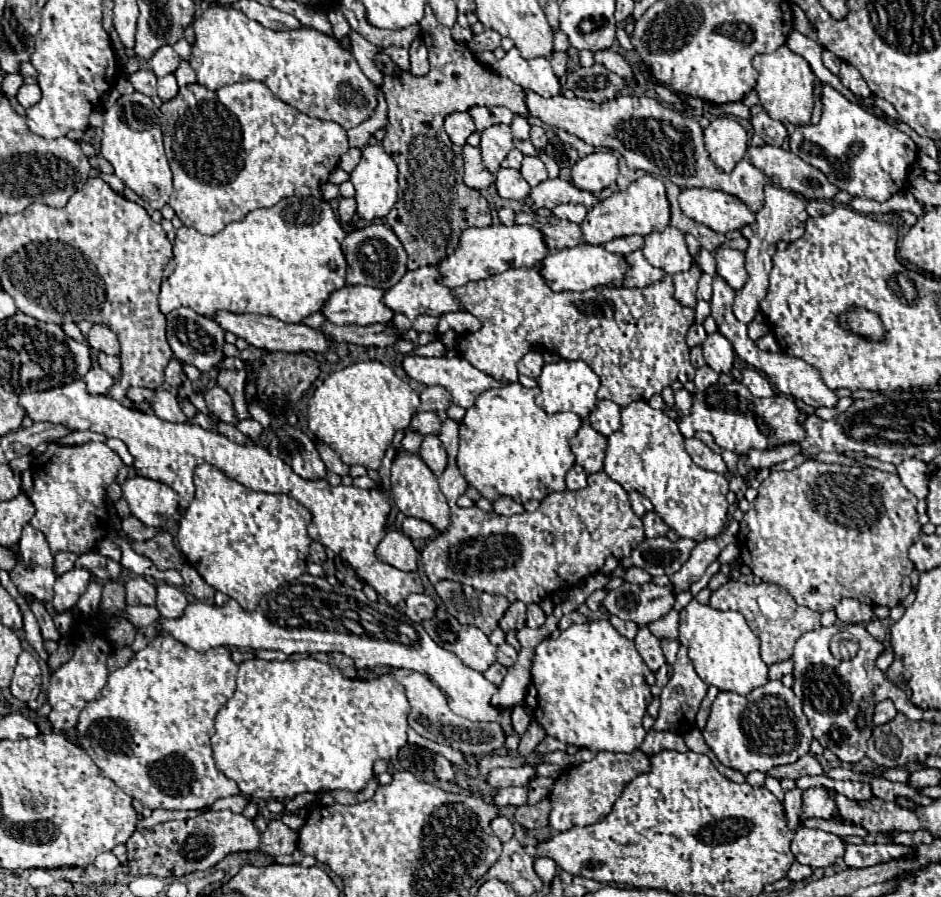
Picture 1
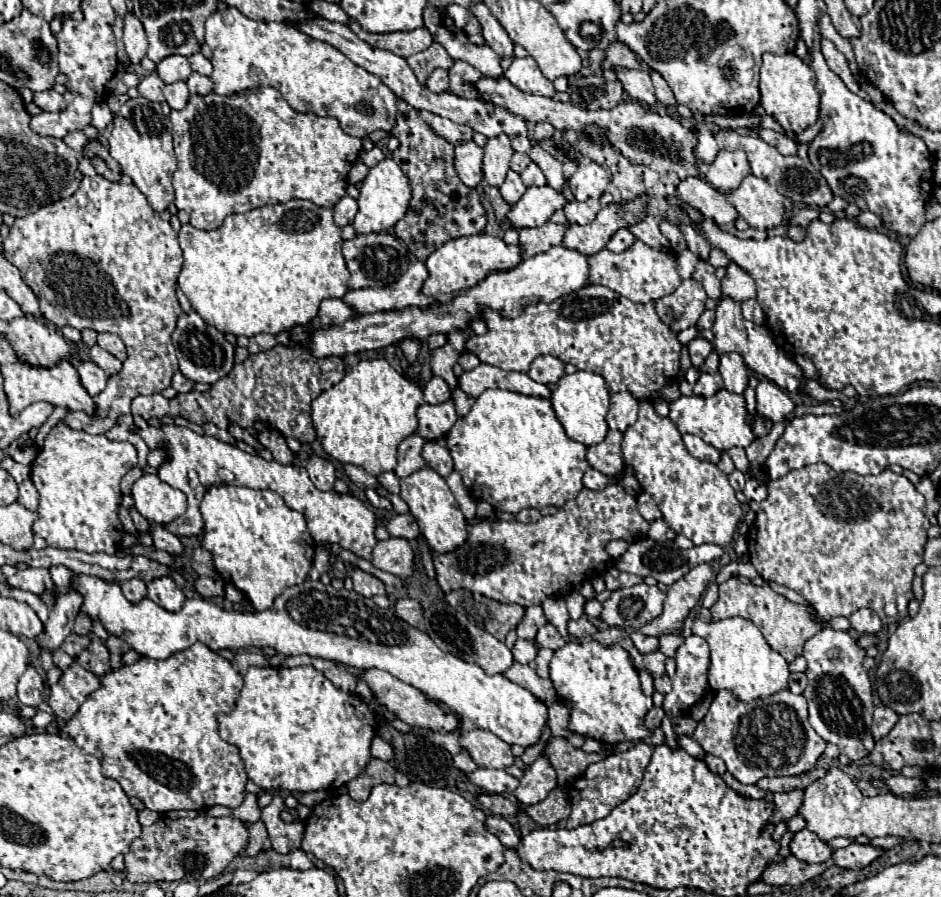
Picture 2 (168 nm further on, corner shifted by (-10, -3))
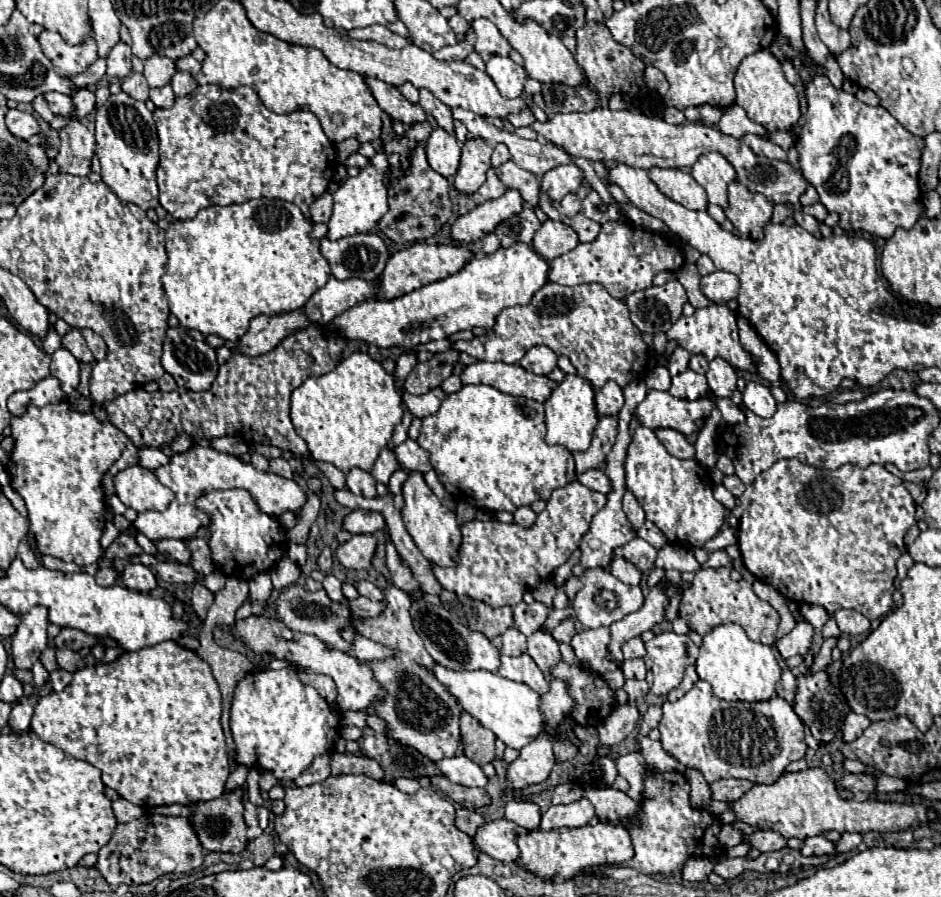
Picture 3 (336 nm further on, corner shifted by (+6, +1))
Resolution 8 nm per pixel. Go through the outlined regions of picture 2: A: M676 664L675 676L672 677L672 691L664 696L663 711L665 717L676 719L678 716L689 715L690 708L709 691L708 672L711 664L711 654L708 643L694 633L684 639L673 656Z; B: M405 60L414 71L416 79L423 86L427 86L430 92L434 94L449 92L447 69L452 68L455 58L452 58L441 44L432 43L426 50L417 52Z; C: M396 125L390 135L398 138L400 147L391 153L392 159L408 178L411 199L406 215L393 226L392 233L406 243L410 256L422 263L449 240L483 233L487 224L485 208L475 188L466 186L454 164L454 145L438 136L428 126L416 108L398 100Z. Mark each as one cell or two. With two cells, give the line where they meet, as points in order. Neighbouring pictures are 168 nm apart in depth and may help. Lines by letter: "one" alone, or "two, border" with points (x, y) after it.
A: one
B: two, border (446, 69), (437, 67), (427, 77), (426, 84)
C: one

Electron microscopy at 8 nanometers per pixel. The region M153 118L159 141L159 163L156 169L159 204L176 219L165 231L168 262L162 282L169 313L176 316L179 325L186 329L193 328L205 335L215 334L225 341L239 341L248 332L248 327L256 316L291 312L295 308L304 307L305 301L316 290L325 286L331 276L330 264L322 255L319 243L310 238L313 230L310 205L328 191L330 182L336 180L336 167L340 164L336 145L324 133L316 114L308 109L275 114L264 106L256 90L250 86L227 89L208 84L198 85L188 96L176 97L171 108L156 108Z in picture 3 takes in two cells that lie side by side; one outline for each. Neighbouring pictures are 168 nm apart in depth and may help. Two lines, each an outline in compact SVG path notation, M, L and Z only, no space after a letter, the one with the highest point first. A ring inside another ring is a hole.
M215 84L198 85L196 90L188 96L176 97L171 108L156 108L153 112L159 141L159 163L156 169L157 187L159 191L159 204L176 220L190 220L198 212L208 206L229 206L242 204L250 199L269 198L290 201L300 207L306 217L310 215L310 205L316 198L323 196L328 191L330 182L336 180L336 167L340 164L335 143L328 139L324 133L320 120L316 114L308 109L296 110L287 114L275 114L268 110L258 93L250 86L240 86L234 89L219 88Z
M269 198L250 199L229 206L208 206L190 220L175 220L165 231L168 262L162 277L169 313L186 329L215 334L225 341L239 341L256 316L304 307L305 301L325 286L331 276L330 264L322 255L319 243L310 238L312 230L313 222L296 204Z

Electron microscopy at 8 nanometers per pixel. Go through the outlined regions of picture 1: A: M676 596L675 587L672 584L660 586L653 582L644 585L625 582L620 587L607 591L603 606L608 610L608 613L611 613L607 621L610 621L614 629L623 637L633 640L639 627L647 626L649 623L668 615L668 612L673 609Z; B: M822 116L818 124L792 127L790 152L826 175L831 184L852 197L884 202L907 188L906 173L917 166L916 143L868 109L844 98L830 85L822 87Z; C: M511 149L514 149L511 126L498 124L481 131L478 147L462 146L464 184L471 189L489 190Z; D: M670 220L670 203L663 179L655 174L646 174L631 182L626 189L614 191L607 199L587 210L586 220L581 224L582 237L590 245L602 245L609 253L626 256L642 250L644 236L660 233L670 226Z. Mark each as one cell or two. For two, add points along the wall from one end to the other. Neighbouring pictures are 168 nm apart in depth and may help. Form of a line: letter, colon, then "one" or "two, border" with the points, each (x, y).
A: two, border (610, 614), (624, 620), (631, 620), (639, 626)
B: one
C: two, border (479, 146), (482, 163), (494, 174)
D: two, border (643, 237), (640, 234), (623, 235), (609, 240), (604, 245)

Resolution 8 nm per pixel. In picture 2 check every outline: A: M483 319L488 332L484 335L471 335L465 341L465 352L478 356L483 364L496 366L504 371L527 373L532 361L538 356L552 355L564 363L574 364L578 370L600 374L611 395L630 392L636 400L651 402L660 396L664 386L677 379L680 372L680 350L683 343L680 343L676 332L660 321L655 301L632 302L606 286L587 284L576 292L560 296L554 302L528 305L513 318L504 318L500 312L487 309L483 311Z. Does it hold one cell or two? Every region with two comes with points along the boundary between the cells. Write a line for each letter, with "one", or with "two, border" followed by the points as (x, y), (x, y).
A: one

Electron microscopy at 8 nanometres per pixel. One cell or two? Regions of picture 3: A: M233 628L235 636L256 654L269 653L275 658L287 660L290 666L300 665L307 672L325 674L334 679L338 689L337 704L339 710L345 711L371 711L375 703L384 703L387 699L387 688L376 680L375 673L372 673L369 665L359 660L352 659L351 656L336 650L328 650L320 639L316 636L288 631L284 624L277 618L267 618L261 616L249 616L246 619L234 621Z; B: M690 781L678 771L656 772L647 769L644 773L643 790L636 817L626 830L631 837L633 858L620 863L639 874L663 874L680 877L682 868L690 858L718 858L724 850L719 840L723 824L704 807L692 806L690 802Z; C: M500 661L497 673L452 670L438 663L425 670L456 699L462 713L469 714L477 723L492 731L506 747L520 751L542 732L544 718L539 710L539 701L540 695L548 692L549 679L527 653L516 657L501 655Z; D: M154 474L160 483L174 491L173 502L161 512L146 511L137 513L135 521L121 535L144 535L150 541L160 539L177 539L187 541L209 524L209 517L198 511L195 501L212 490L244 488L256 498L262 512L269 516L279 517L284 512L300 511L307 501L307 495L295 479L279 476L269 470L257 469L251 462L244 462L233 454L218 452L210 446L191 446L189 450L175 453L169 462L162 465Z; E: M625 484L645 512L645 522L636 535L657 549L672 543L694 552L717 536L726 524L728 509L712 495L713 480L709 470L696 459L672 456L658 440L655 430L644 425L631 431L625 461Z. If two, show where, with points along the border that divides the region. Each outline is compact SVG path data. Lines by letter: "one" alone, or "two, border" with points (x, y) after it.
A: one
B: one
C: two, border (496, 673), (514, 681), (525, 683), (539, 695)
D: one
E: two, border (645, 520), (649, 519), (669, 542)

